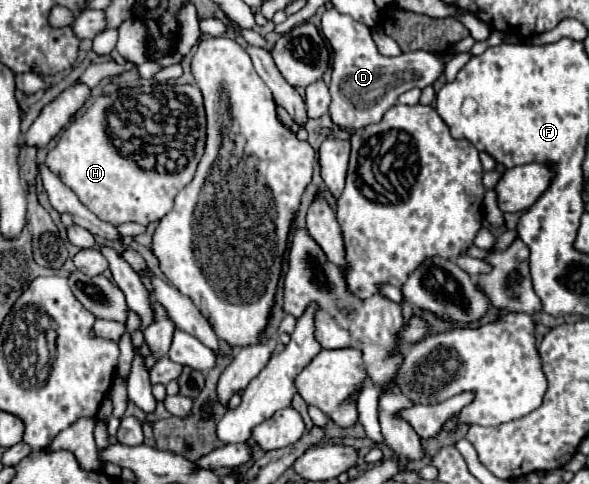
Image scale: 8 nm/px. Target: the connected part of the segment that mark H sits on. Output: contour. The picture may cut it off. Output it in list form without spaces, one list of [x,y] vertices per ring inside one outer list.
[[[162,83],[150,85],[150,89],[154,89],[154,93],[150,93],[150,101],[142,101],[142,111],[138,109],[142,119],[138,119],[138,125],[132,127],[140,127],[140,133],[150,129],[146,135],[154,135],[154,125],[144,125],[146,109],[150,109],[150,113],[158,113],[158,105],[166,105],[166,133],[170,133],[170,137],[166,137],[166,155],[162,163],[138,165],[110,145],[102,117],[106,117],[106,109],[110,107],[110,101],[114,101],[112,95],[94,99],[94,103],[80,117],[72,119],[64,127],[56,147],[46,155],[46,165],[50,171],[76,193],[80,203],[112,225],[122,225],[128,221],[148,225],[160,221],[172,209],[176,193],[192,181],[204,155],[206,115],[200,89],[196,85],[174,85],[174,89],[170,89],[170,83],[166,83],[166,89],[162,89]]]

